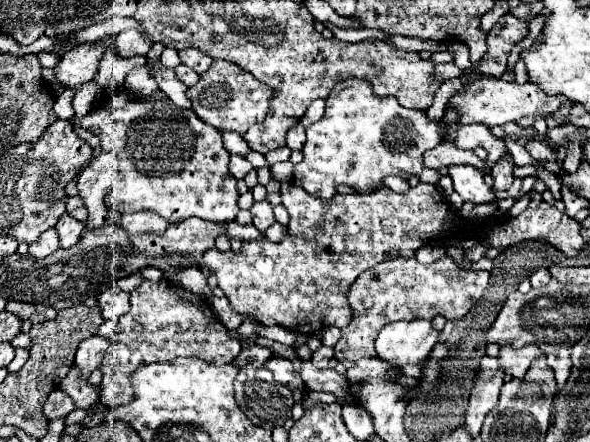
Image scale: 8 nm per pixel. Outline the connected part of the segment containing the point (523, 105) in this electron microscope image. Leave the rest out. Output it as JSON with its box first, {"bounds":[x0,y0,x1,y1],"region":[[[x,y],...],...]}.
{"bounds":[450,77,570,127],"region":[[[478,77],[474,81],[468,81],[464,91],[460,95],[454,95],[450,101],[450,105],[458,107],[460,111],[460,123],[482,123],[486,127],[494,127],[494,125],[504,125],[508,121],[518,121],[522,117],[532,117],[532,115],[552,115],[554,111],[562,109],[564,105],[568,105],[570,101],[564,99],[564,95],[546,95],[542,91],[542,87],[538,87],[536,83],[510,83],[504,79],[494,79],[494,77]]]}

